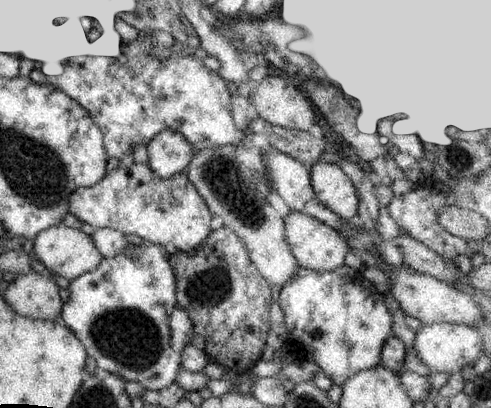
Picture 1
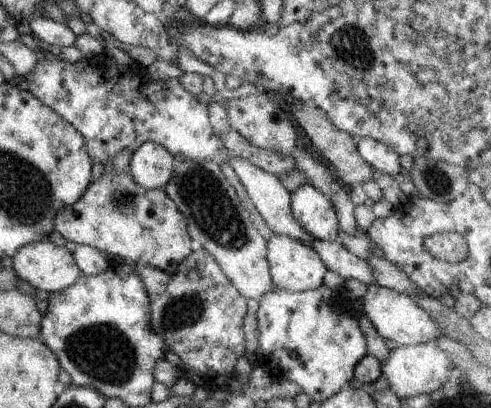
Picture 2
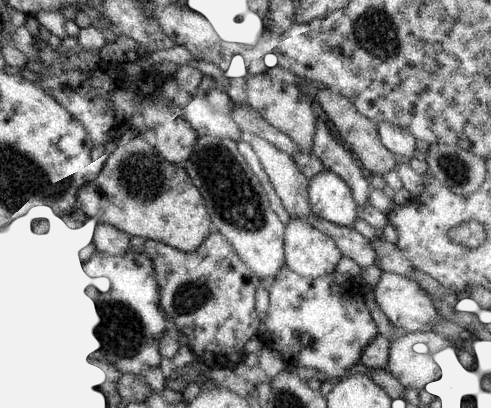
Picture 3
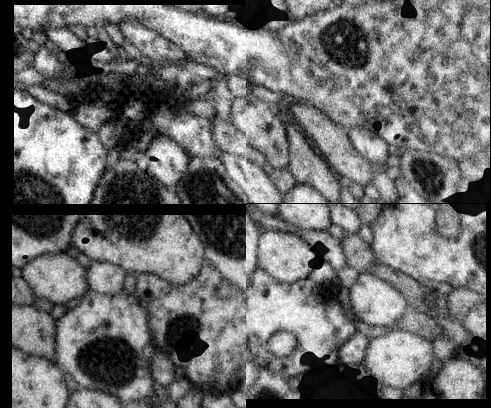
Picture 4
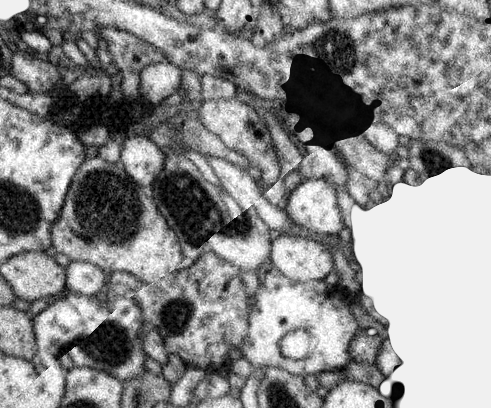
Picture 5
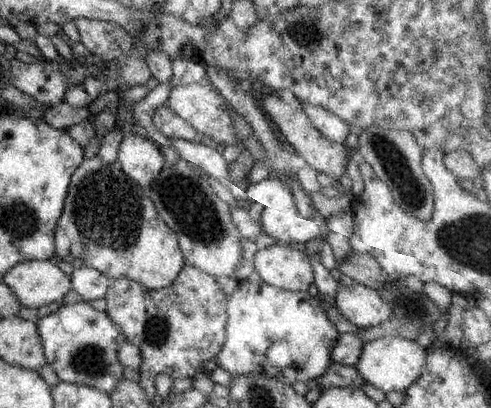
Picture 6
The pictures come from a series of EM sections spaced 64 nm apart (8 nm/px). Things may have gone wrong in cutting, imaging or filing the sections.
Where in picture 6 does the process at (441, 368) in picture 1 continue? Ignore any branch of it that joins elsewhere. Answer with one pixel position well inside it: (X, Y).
(393, 364)

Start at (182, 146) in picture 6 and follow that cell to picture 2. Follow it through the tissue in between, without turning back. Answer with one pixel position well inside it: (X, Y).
(273, 201)

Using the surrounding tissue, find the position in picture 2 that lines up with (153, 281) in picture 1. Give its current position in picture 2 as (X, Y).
(133, 298)

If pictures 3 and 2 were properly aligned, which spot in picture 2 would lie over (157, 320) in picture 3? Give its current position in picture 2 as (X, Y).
(143, 342)

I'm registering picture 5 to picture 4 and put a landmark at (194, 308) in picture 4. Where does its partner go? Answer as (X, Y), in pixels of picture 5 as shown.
(193, 291)

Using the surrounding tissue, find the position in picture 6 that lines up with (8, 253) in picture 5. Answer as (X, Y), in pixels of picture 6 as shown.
(11, 261)

